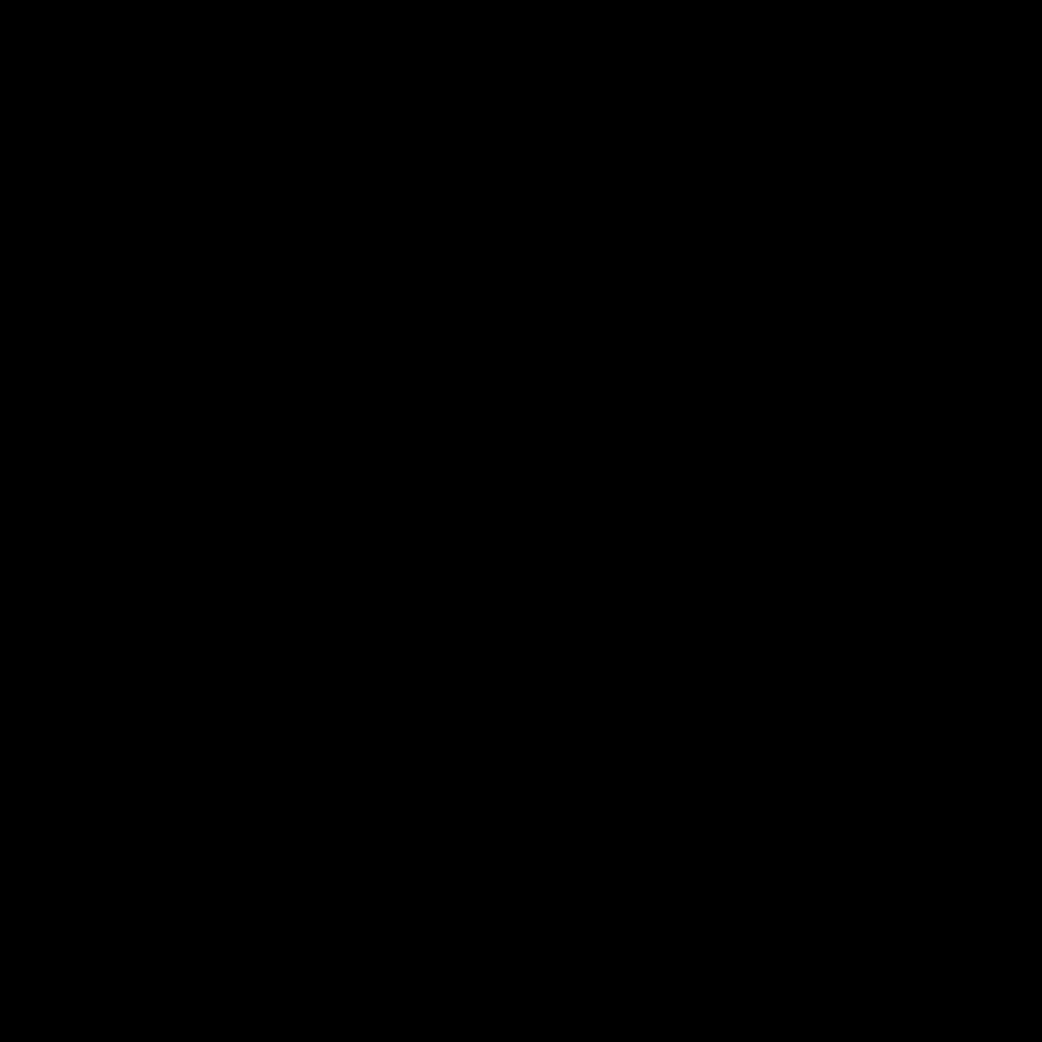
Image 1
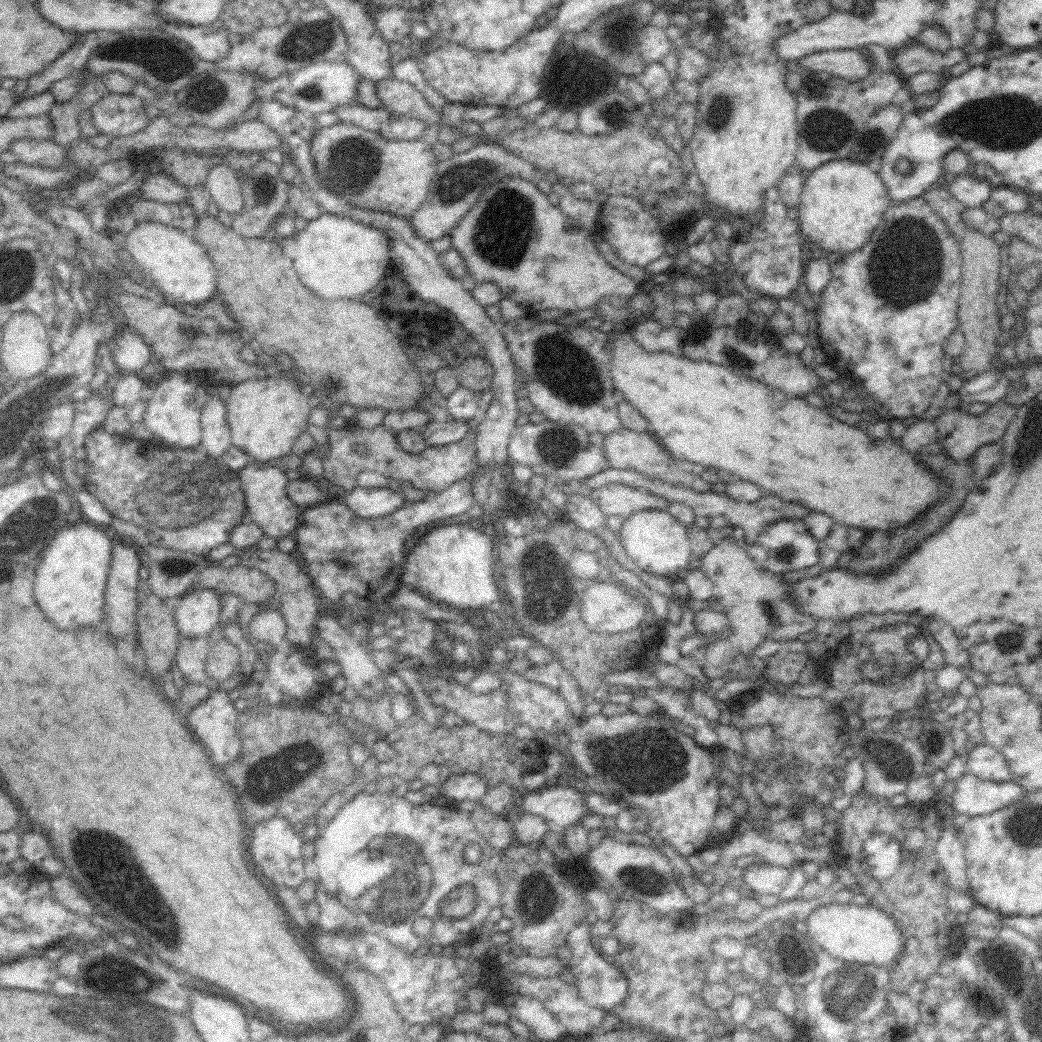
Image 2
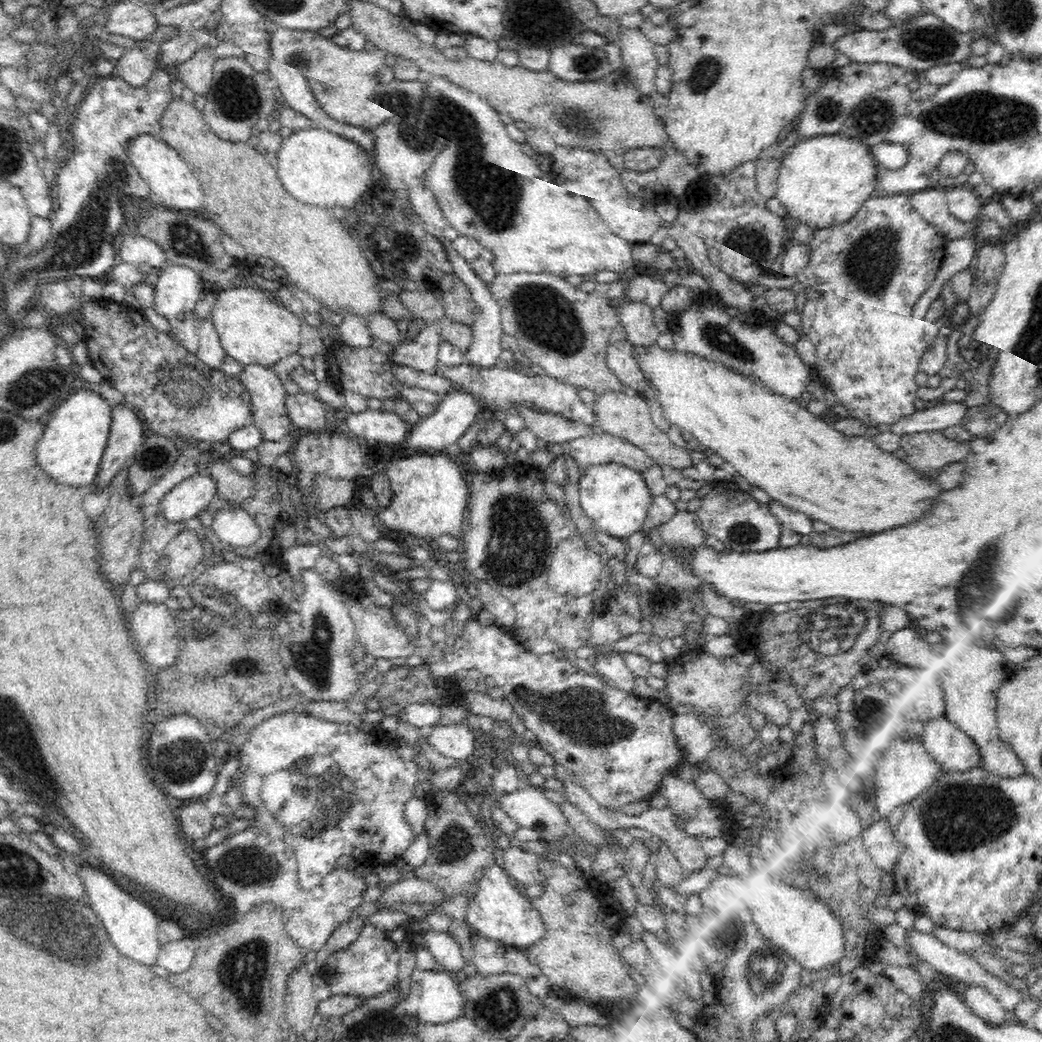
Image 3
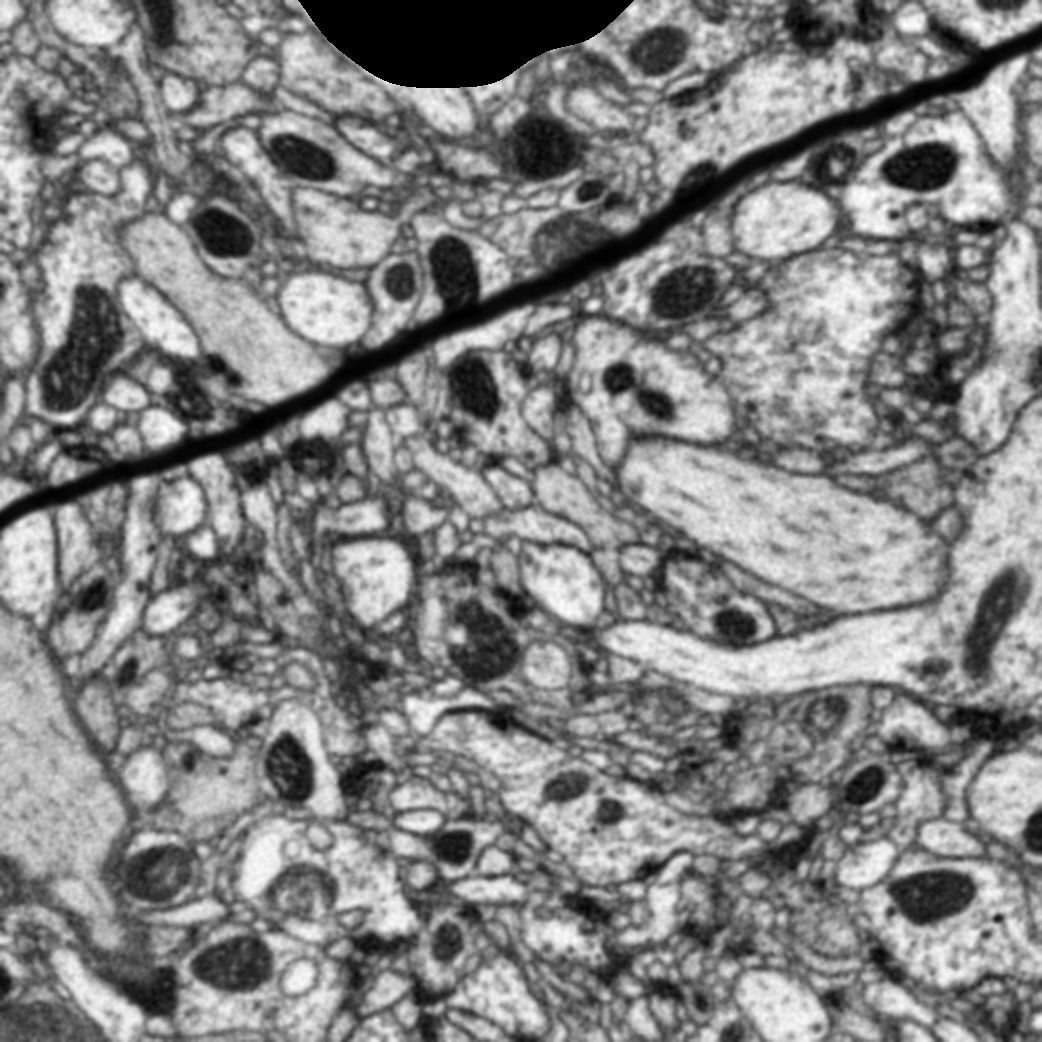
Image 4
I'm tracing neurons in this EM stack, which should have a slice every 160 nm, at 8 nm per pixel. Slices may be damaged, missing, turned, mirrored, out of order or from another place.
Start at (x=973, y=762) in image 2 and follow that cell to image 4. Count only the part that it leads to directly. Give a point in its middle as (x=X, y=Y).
(x=946, y=839)

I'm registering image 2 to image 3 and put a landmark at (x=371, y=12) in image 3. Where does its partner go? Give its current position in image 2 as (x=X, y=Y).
(x=413, y=98)

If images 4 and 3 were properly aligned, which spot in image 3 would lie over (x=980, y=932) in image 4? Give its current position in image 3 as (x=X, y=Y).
(x=1002, y=865)

